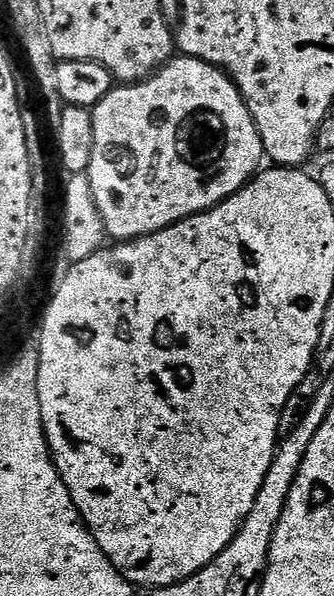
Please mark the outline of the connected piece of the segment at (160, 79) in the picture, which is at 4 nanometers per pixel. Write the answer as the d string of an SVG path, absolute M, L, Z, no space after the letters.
M173 57L167 60L159 71L138 83L113 86L109 94L91 108L91 113L94 121L94 149L90 153L90 165L86 174L90 181L90 189L94 193L94 205L98 205L98 213L102 213L107 238L112 241L141 239L158 233L178 221L188 219L191 215L209 211L212 207L229 199L236 191L241 191L247 185L248 180L261 170L260 162L265 162L266 159L262 137L254 125L254 117L246 101L240 96L240 90L221 68L214 67L211 63L201 59Z

